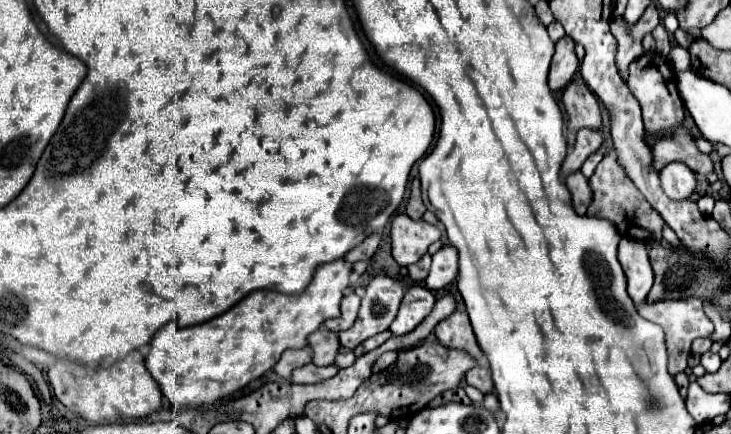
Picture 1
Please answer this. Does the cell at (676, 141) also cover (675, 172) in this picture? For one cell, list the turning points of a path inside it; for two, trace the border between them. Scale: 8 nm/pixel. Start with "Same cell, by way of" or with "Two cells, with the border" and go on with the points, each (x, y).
Two cells, with the border (658, 171), (661, 171), (667, 164), (677, 161), (686, 164), (698, 177)

